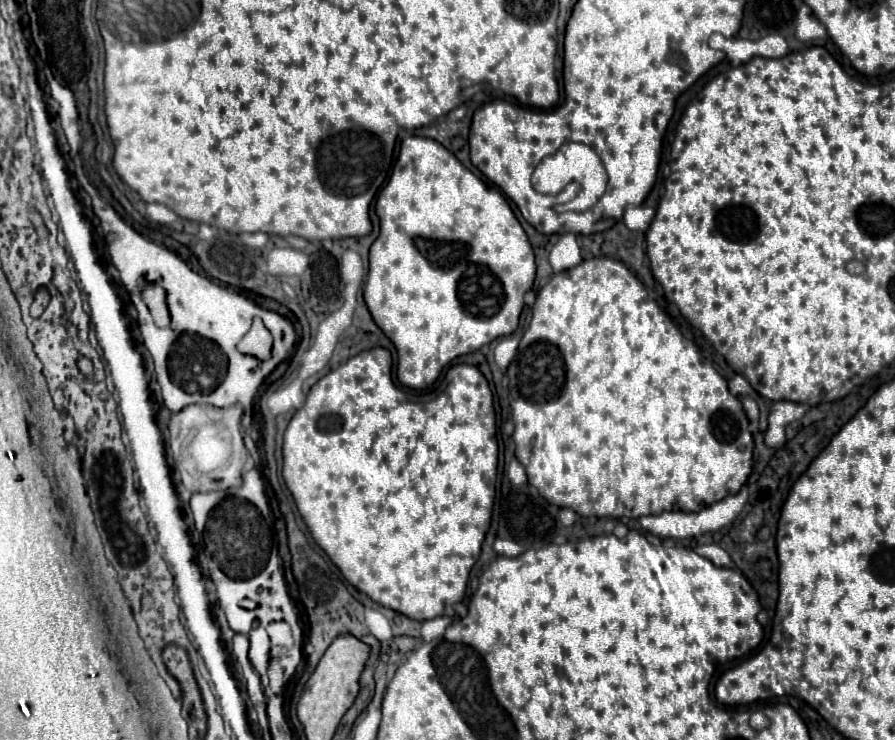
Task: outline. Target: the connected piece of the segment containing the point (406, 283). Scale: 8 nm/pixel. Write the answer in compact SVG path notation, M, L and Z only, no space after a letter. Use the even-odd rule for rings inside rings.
M407 136L401 140L399 146L399 156L393 168L393 174L387 182L387 186L381 190L377 202L375 202L375 212L379 216L379 224L381 224L381 232L377 236L377 240L371 244L369 248L369 274L367 274L367 282L365 282L365 304L375 320L375 324L385 332L385 336L395 344L397 348L397 380L403 386L415 388L415 390L423 390L427 386L431 386L437 376L441 374L441 370L457 356L461 354L469 354L479 350L481 346L493 342L495 338L501 336L509 336L519 322L519 314L523 310L523 296L527 290L531 290L535 280L535 255L525 230L521 228L519 220L515 218L509 202L505 200L505 196L491 184L483 182L479 176L475 176L471 170L467 170L445 146L441 146L437 140L431 138L421 138L421 136Z

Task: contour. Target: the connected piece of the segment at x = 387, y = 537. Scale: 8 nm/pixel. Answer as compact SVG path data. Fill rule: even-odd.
M385 348L363 350L313 384L303 408L295 412L283 434L283 480L291 490L297 510L303 516L317 546L321 546L331 562L343 572L343 576L357 590L365 592L373 602L421 622L445 614L453 616L453 604L463 600L469 570L477 562L481 554L481 542L489 530L497 480L499 446L495 438L495 410L493 394L485 376L471 364L455 364L447 370L441 384L443 386L429 400L405 400L405 392L399 390L391 378L391 354Z

